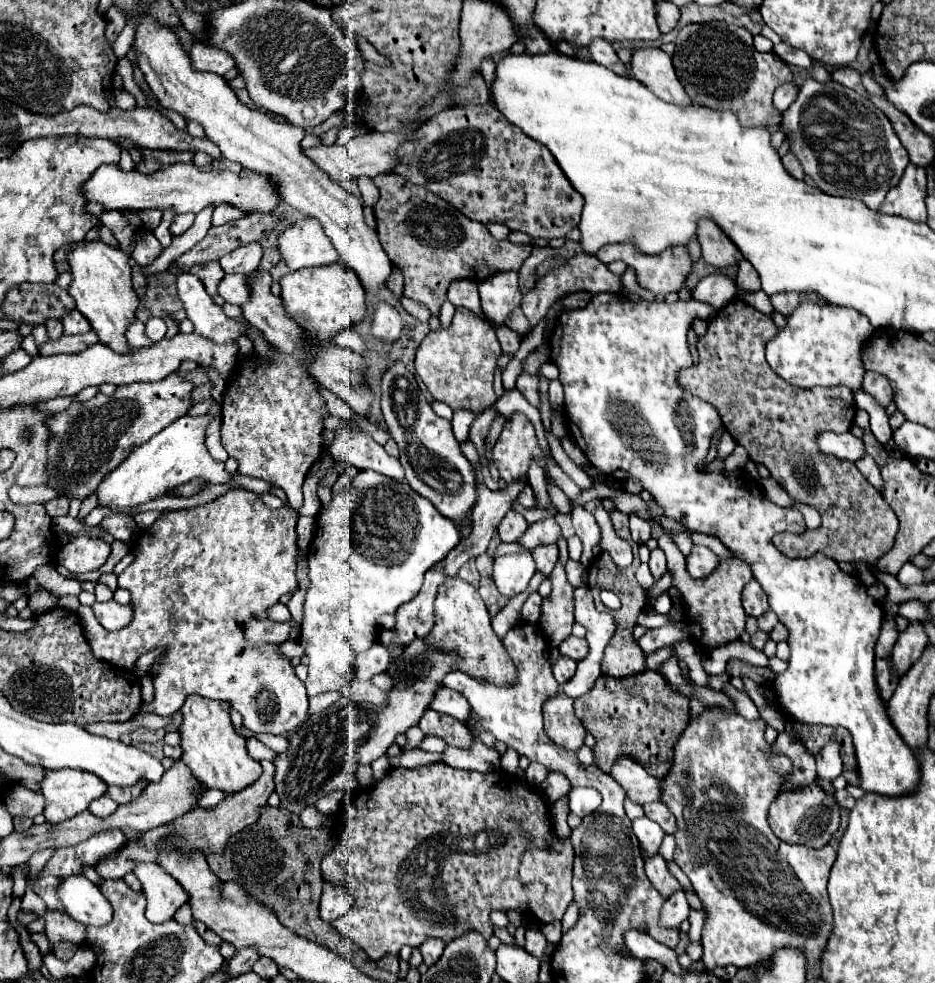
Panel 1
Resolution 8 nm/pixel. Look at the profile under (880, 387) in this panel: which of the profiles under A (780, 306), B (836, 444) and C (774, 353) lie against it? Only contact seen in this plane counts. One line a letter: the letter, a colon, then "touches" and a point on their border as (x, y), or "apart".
A: apart
B: apart
C: touches (862, 380)

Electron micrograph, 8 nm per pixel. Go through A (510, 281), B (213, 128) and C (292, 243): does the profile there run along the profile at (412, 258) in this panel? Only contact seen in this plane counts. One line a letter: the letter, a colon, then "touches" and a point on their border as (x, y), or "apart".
A: touches (496, 273)
B: touches (382, 247)
C: apart

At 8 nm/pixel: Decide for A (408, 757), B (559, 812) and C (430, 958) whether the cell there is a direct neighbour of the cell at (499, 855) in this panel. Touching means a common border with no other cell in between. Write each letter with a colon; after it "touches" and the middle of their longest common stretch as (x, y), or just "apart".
A: touches (415, 766)
B: touches (553, 828)
C: touches (434, 938)

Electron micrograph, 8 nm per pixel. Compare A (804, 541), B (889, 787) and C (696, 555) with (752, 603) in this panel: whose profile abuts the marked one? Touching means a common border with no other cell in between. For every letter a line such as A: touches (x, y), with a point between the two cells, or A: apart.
A: apart
B: touches (763, 590)
C: apart

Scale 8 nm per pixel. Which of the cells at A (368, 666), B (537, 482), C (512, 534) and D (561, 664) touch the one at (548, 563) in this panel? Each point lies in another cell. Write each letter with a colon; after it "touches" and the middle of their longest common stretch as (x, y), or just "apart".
A: apart
B: apart
C: apart
D: apart

